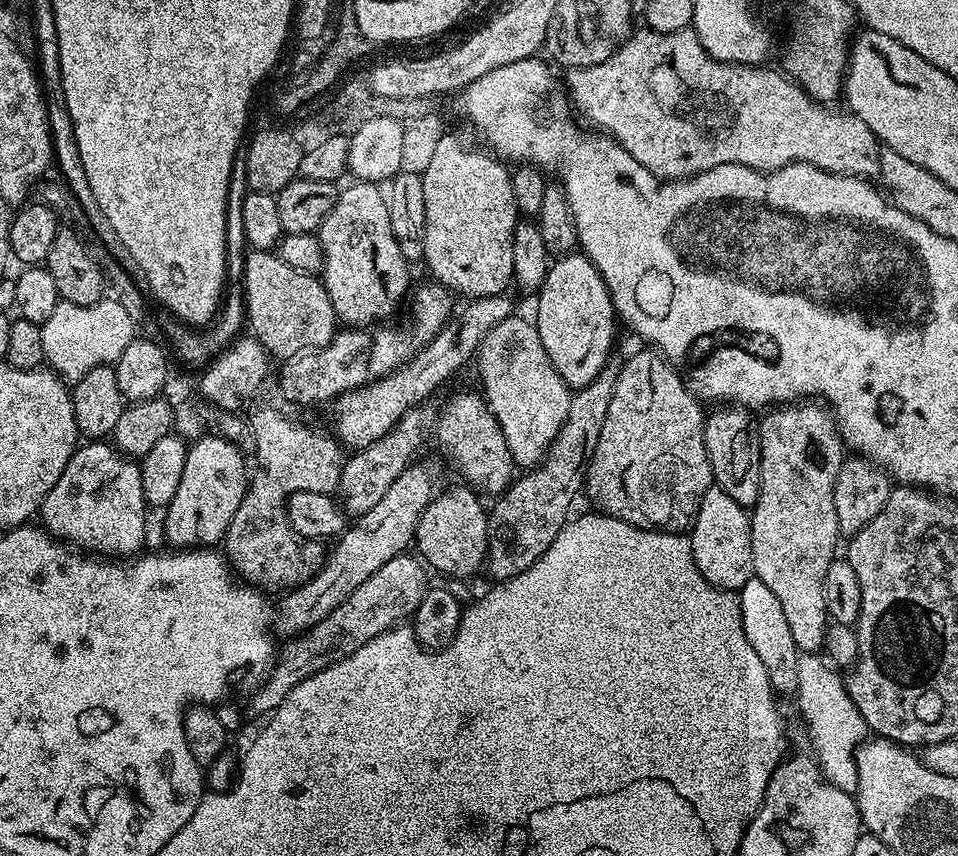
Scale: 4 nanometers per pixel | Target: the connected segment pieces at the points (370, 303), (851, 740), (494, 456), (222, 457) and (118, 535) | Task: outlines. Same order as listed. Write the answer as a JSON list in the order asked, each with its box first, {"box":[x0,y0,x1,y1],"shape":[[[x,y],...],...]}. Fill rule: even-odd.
[{"box":[318,182,410,326],"shape":[[[352,182],[349,188],[341,187],[330,214],[326,214],[318,229],[324,255],[322,283],[334,306],[337,321],[344,326],[372,326],[377,322],[387,321],[384,319],[399,306],[400,299],[404,295],[405,299],[410,292],[410,261],[404,257],[402,250],[398,250],[398,242],[394,242],[394,230],[390,230],[388,202],[385,193],[376,188],[379,187],[372,182]]]},{"box":[795,654,870,793],"shape":[[[804,654],[795,661],[800,679],[800,712],[805,726],[812,728],[811,751],[824,777],[843,792],[855,793],[856,749],[864,743],[870,729],[850,698],[845,677],[839,676],[841,673],[831,663],[823,664],[820,658],[816,654]]]},{"box":[436,391,514,493],"shape":[[[479,391],[460,392],[441,406],[440,413],[436,416],[436,444],[469,480],[465,481],[481,493],[503,493],[514,479],[510,446],[506,444],[506,438],[489,410],[487,400]]]},{"box":[162,434,249,550],"shape":[[[211,434],[201,436],[189,447],[182,482],[178,482],[174,498],[162,512],[164,536],[172,543],[169,545],[176,550],[219,545],[249,483],[249,477],[244,477],[244,456],[230,441]]]},{"box":[38,442,146,558],"shape":[[[84,442],[72,453],[70,462],[66,462],[66,470],[62,470],[62,478],[54,482],[40,504],[38,520],[45,532],[56,538],[63,538],[89,553],[103,554],[108,558],[132,558],[145,547],[144,512],[146,513],[146,505],[139,463],[125,456],[111,443]]]}]

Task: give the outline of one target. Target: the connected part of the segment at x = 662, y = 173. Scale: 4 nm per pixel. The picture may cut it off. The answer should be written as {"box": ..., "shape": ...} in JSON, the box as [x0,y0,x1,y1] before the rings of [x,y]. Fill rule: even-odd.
{"box":[566,26,882,180],"shape":[[[647,26],[641,29],[641,32],[640,29],[633,31],[606,62],[567,69],[566,95],[573,109],[579,115],[581,112],[593,129],[617,140],[634,162],[646,166],[646,170],[661,180],[687,180],[689,176],[723,164],[741,164],[759,172],[772,172],[797,162],[813,164],[828,172],[842,172],[846,176],[879,177],[882,148],[862,118],[843,111],[831,112],[831,107],[813,100],[783,71],[716,60],[705,50],[691,27],[673,32],[655,32]]]}

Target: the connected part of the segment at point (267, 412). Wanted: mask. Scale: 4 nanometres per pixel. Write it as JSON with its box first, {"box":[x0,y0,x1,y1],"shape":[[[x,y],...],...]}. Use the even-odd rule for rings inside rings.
{"box":[250,406,346,504],"shape":[[[260,406],[253,410],[250,430],[257,464],[250,480],[260,480],[260,476],[272,476],[272,480],[276,480],[276,476],[280,476],[281,502],[286,504],[287,498],[296,492],[330,494],[337,489],[346,456],[343,447],[333,437],[330,439],[302,424],[296,424],[272,406]]]}

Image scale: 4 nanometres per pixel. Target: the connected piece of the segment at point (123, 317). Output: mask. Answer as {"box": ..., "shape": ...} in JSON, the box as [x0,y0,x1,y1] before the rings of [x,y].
{"box":[40,298,138,382],"shape":[[[105,298],[90,306],[78,306],[69,300],[58,302],[54,314],[40,325],[42,350],[47,367],[65,382],[81,380],[90,370],[107,364],[115,365],[126,346],[137,339],[138,326],[116,298]]]}

